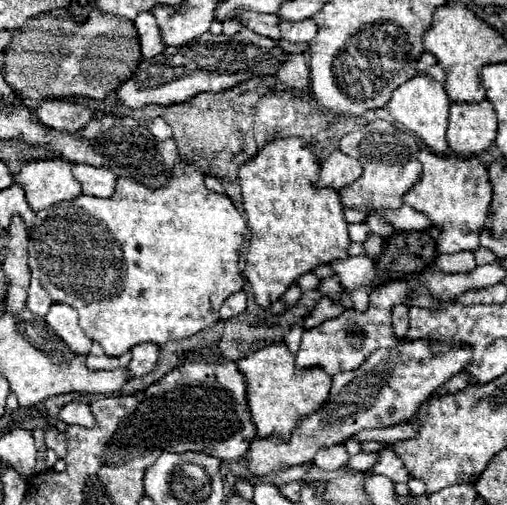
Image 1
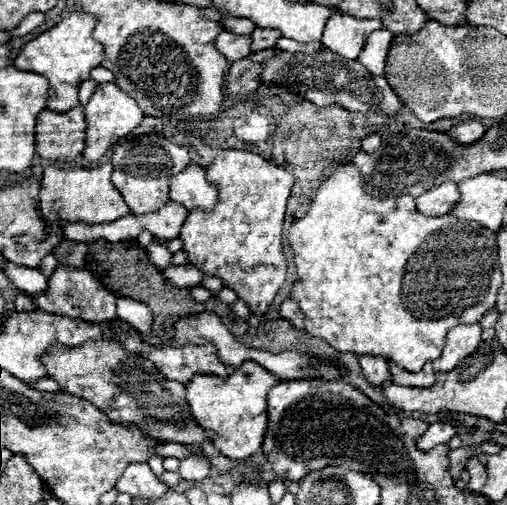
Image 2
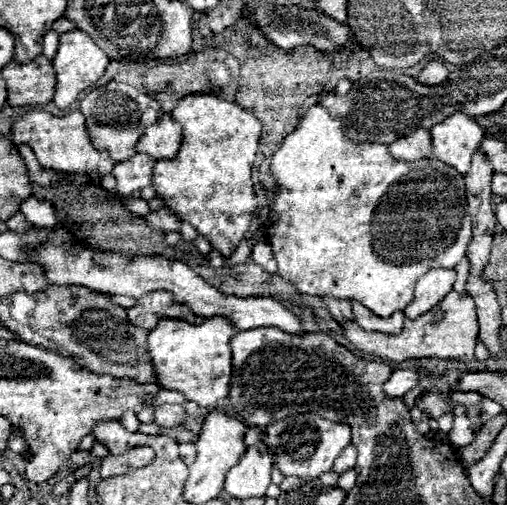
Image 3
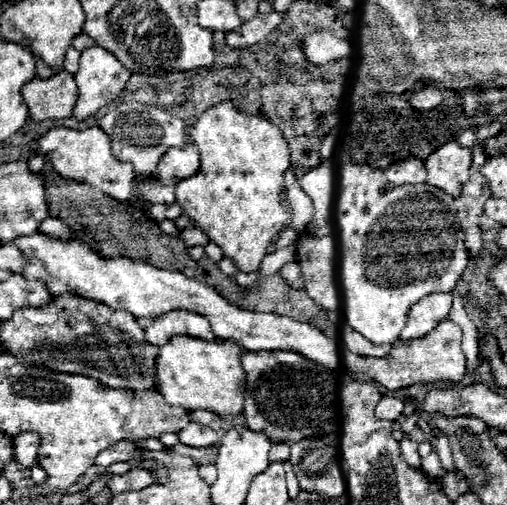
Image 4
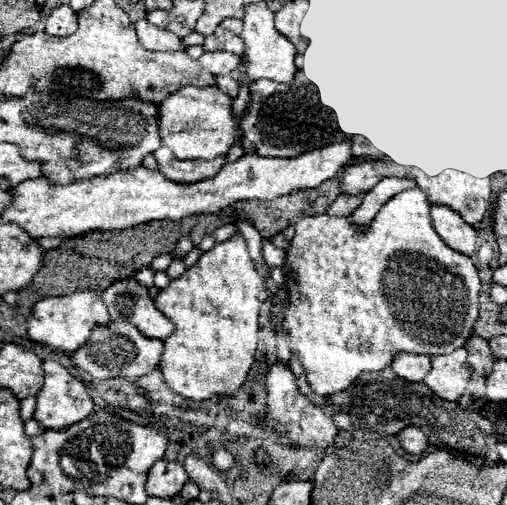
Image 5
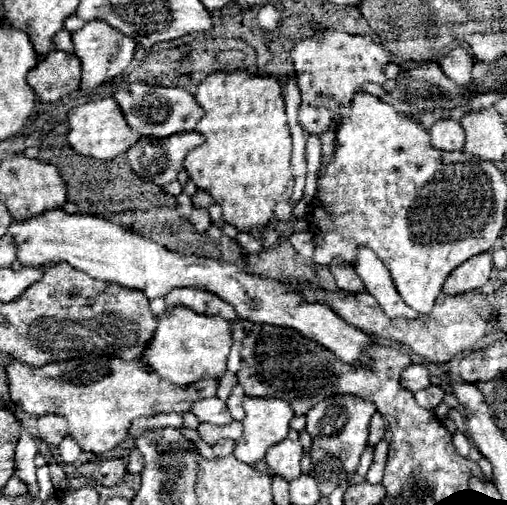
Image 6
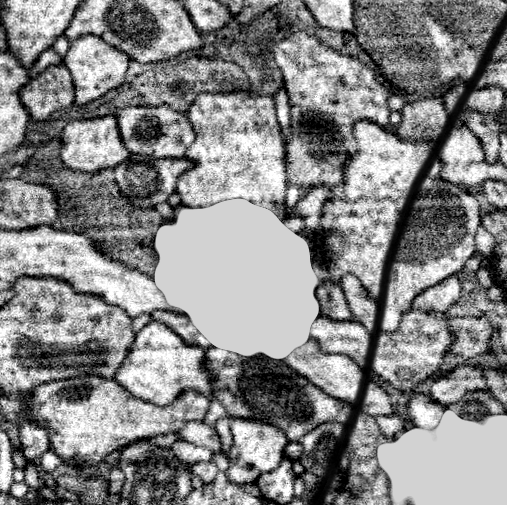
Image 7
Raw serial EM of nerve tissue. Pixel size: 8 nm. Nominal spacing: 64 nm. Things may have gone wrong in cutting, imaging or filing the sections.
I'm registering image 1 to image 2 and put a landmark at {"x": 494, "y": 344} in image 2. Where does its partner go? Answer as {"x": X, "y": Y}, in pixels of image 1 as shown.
{"x": 30, "y": 323}

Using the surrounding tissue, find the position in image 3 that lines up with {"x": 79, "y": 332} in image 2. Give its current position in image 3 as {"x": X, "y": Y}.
{"x": 47, "y": 283}

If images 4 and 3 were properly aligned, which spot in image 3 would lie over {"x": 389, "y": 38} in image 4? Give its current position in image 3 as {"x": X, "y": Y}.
{"x": 395, "y": 12}

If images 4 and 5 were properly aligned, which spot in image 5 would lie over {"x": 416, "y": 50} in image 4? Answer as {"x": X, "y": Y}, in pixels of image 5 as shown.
{"x": 394, "y": 484}

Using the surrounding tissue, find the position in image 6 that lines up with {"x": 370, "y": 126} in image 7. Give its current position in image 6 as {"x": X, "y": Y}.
{"x": 373, "y": 94}

